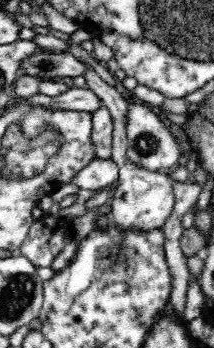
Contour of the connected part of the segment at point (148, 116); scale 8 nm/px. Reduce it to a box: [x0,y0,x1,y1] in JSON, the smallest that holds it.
[123,104,184,172]

